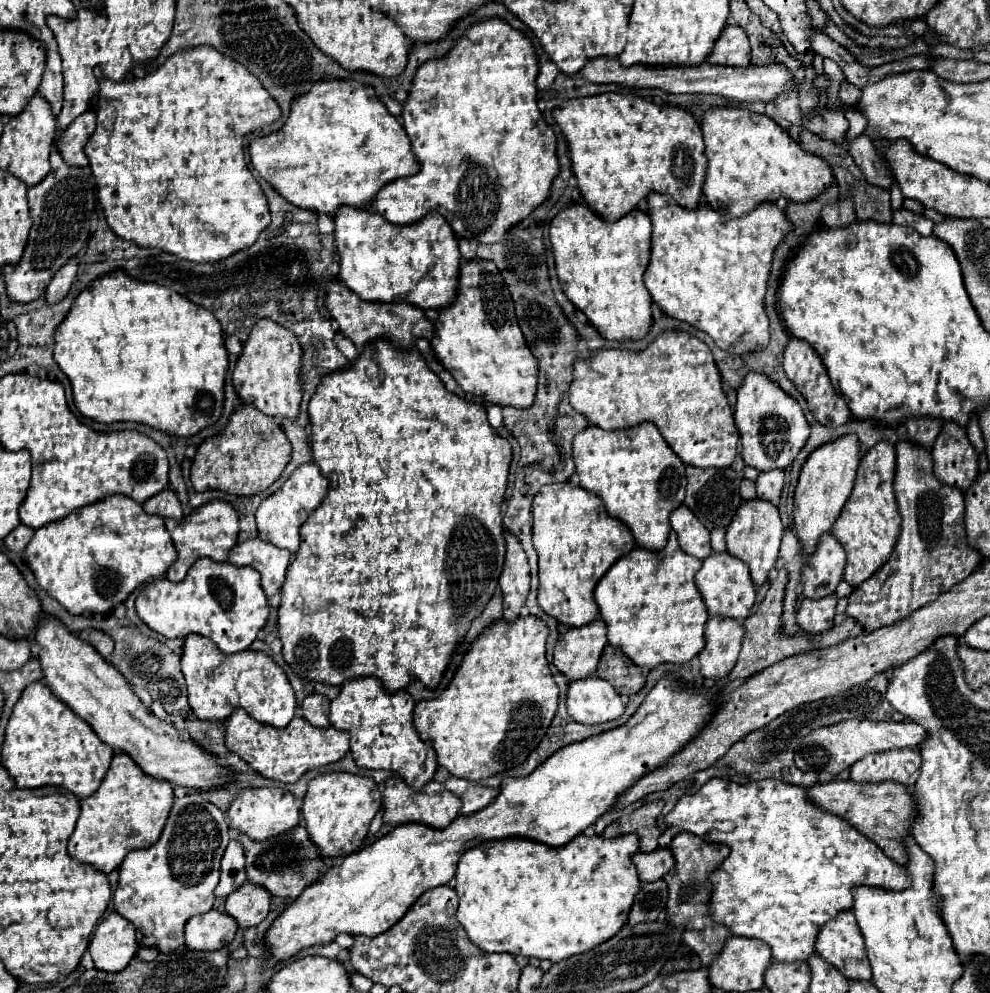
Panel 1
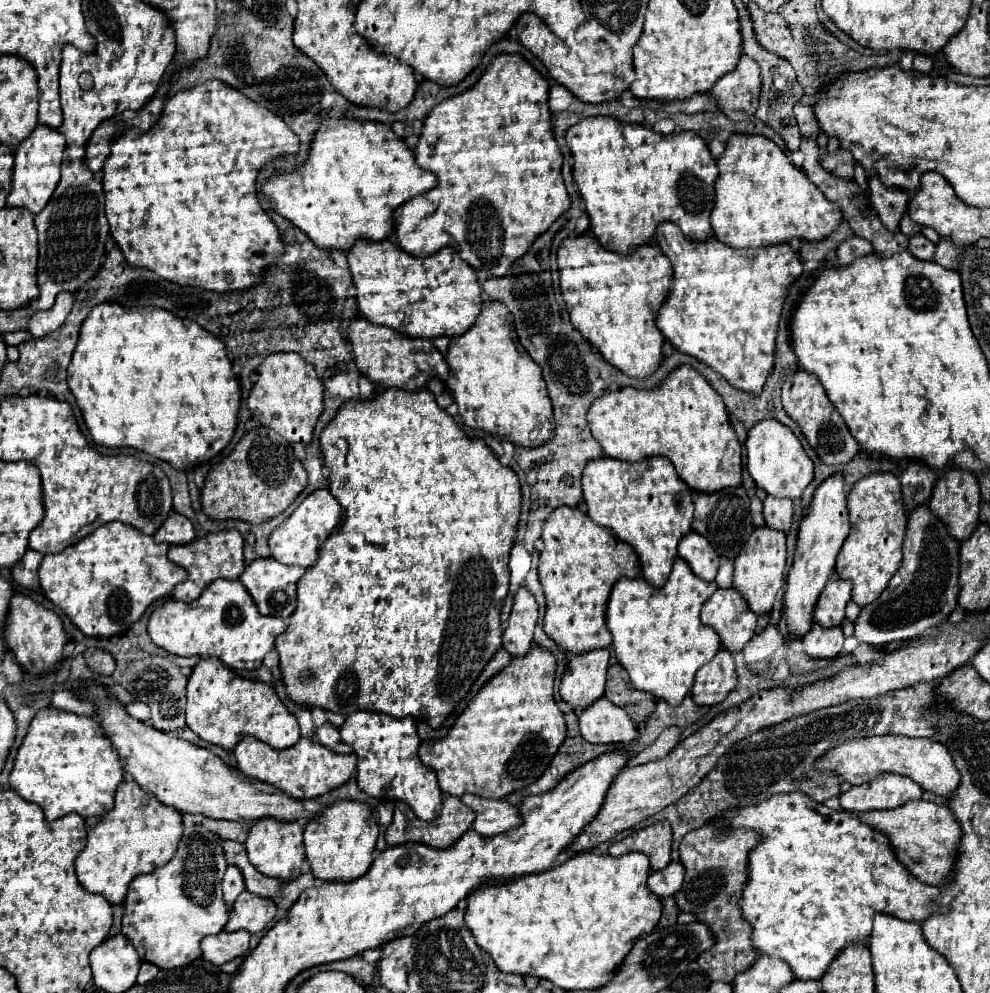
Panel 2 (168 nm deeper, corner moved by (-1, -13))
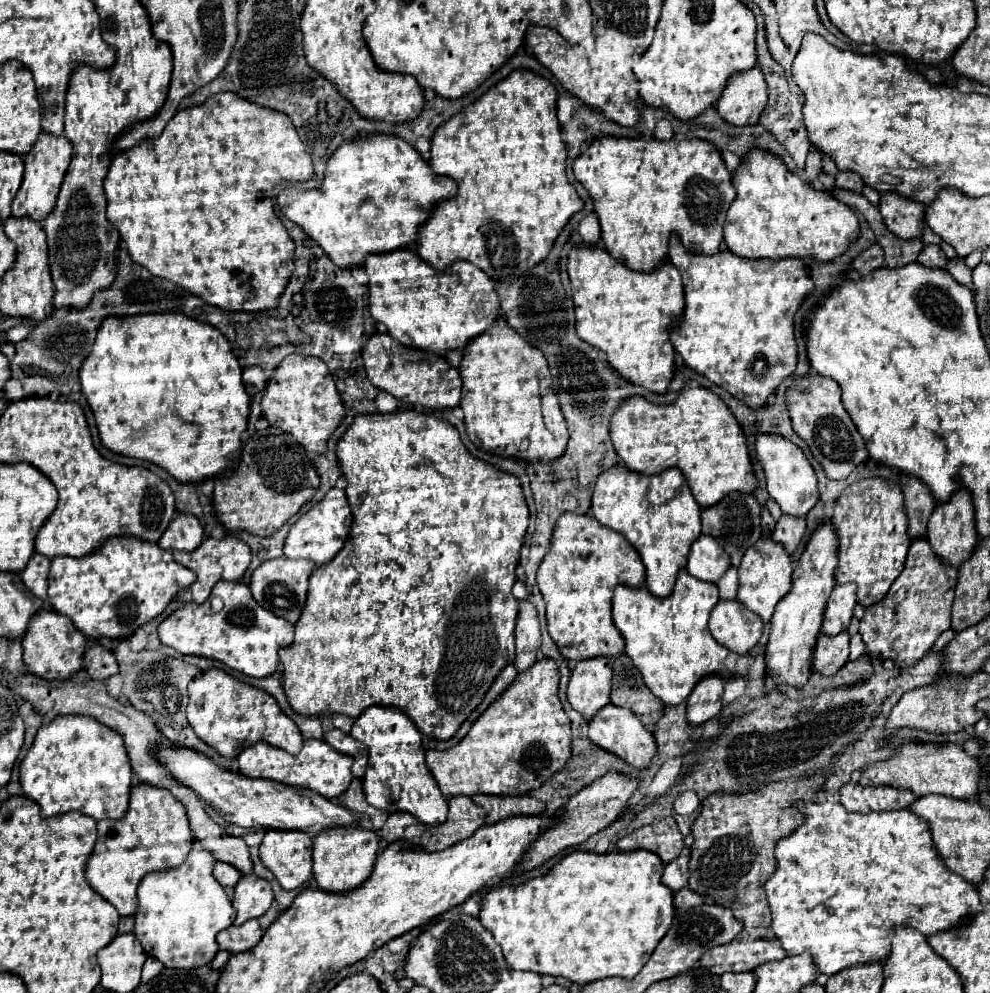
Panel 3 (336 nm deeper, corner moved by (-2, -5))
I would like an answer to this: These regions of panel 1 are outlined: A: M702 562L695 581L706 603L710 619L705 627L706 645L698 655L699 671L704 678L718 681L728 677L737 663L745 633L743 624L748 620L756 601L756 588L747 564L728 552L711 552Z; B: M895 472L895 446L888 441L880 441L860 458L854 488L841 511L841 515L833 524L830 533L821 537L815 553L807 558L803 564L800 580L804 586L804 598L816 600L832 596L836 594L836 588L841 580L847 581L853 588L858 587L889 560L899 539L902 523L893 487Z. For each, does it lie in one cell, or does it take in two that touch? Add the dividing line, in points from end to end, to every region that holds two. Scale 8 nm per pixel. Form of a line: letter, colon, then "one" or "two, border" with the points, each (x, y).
A: two, border (710, 616), (716, 615), (719, 618), (733, 619), (742, 625)
B: two, border (829, 534), (840, 544), (844, 551), (846, 557), (843, 572), (844, 579)

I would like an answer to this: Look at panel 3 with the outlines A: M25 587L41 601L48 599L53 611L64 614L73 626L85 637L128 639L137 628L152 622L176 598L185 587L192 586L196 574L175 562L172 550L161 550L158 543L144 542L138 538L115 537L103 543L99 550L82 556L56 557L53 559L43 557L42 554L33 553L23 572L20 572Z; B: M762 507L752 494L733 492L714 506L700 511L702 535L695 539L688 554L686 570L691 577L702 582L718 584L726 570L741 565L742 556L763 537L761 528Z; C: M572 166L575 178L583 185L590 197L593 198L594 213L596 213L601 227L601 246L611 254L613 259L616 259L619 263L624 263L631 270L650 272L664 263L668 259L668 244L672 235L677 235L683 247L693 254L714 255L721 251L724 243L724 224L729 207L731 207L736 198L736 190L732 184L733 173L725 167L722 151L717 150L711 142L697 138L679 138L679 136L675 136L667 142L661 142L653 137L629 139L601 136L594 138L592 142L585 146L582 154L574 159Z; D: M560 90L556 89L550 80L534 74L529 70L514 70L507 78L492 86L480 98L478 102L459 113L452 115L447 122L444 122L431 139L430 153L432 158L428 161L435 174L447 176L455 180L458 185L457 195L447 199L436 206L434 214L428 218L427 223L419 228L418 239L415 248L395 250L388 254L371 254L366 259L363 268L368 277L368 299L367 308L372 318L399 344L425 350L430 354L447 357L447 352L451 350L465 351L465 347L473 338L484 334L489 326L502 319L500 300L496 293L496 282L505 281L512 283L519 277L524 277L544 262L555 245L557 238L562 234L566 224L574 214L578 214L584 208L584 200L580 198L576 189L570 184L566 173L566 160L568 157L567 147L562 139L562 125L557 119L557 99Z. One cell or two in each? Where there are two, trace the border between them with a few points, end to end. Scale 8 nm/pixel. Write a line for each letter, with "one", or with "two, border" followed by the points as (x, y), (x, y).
A: two, border (51, 559), (47, 574), (46, 596), (48, 598)
B: two, border (702, 534), (710, 535), (730, 557), (732, 564)
C: one
D: two, border (415, 248), (415, 252), (436, 269), (444, 269), (462, 259), (474, 263), (495, 282)

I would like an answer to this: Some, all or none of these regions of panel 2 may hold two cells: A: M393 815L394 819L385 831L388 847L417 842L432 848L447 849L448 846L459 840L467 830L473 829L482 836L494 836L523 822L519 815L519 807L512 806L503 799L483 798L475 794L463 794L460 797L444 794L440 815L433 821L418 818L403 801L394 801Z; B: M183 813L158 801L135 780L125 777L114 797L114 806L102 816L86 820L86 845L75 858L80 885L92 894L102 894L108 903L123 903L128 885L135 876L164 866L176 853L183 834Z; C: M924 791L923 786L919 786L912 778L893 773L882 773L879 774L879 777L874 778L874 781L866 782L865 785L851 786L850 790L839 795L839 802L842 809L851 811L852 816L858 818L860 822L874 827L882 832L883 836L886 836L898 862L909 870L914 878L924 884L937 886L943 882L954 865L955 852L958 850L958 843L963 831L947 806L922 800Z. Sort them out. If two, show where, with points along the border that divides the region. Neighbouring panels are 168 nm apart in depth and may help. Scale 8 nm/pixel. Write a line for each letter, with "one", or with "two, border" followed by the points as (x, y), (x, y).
A: two, border (459, 797), (475, 815), (470, 826), (471, 828)
B: one
C: two, border (921, 799), (908, 800), (892, 808), (867, 809), (863, 812), (851, 811)

